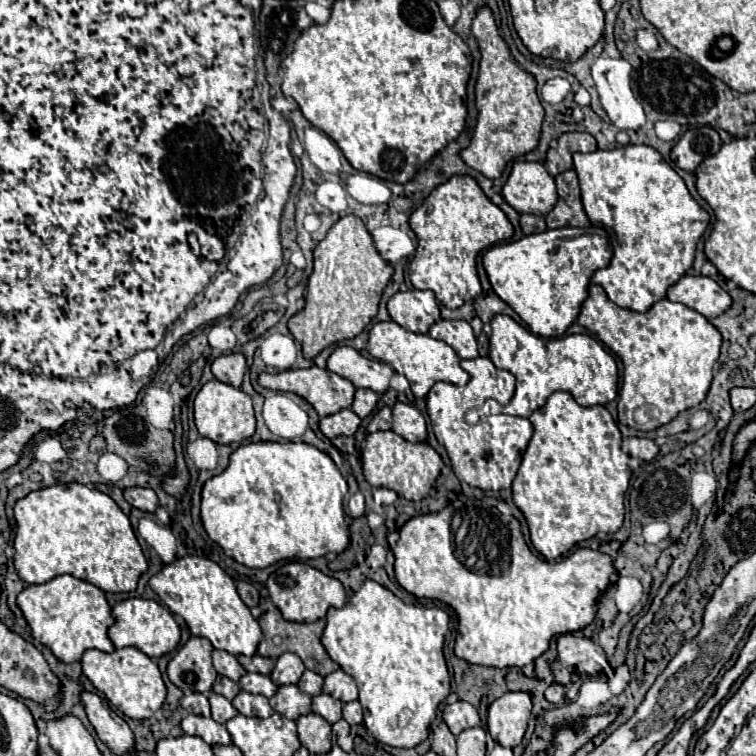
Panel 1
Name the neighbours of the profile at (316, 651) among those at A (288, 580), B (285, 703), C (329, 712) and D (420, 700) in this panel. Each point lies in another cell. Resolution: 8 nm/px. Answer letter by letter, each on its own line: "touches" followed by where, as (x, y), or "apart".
A: touches (294, 621)
B: apart
C: apart
D: touches (327, 652)

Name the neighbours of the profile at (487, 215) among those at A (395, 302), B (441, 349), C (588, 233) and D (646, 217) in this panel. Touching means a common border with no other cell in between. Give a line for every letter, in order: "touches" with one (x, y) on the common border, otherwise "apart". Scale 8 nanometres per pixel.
A: touches (432, 292)
B: apart
C: touches (494, 245)
D: apart

